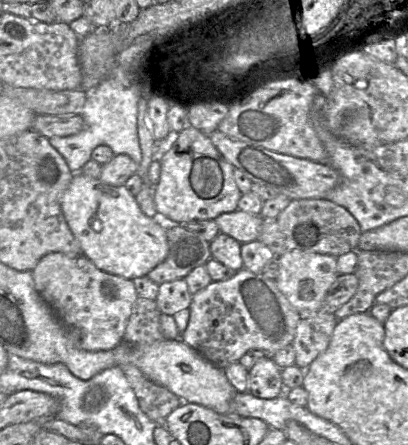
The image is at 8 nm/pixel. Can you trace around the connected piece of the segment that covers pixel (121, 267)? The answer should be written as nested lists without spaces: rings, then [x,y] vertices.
[[[75,173],[61,198],[61,209],[65,220],[78,240],[82,255],[107,273],[133,280],[147,274],[163,262],[168,254],[166,223],[158,217],[148,217],[140,209],[135,196],[124,186],[112,186],[99,178]]]

